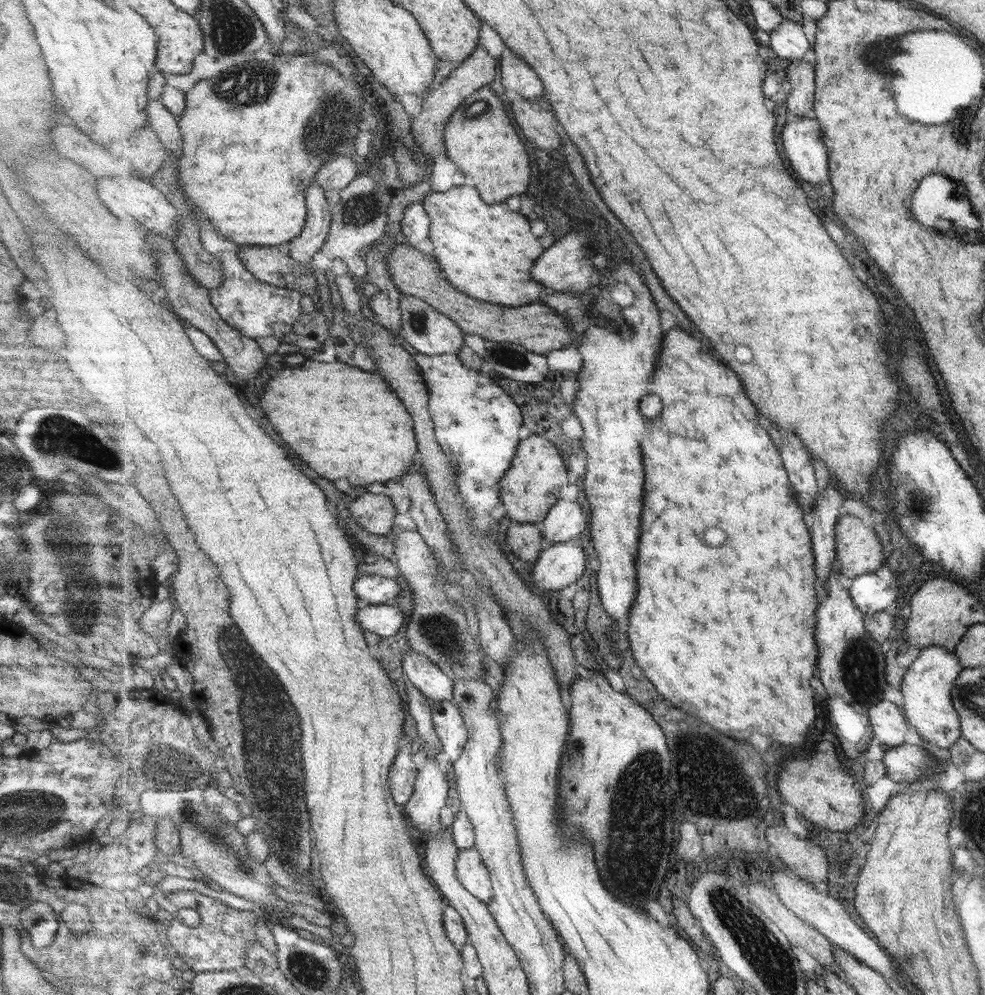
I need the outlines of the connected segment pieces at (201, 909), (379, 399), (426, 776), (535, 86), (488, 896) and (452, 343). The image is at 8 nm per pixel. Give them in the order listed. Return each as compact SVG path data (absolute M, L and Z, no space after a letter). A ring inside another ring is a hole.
M185 889L183 892L159 892L156 906L169 913L176 914L181 908L192 908L200 916L196 927L187 926L176 916L170 921L170 943L177 950L184 967L193 969L196 973L221 972L243 968L248 963L246 952L257 941L256 931L259 929L259 917L253 911L237 910L229 904L211 896L207 899L199 896L198 892Z
M336 359L333 364L328 361L308 360L294 366L299 368L289 368L287 376L291 376L291 384L297 384L297 388L273 388L271 380L263 392L261 402L275 430L313 470L317 470L329 480L347 478L355 486L359 484L363 488L373 482L400 480L410 473L416 460L415 456L420 450L414 418L384 376L367 372L353 366L351 362L340 362Z
M425 756L425 765L419 770L416 790L412 800L405 805L404 812L410 824L417 830L429 834L433 826L441 822L439 814L449 798L449 778L437 764L436 757Z
M507 44L501 53L500 66L502 84L506 88L532 101L537 100L538 96L544 96L546 90L537 72Z
M471 847L460 849L456 860L457 879L481 902L491 902L494 886L490 872L479 849Z
M401 296L401 333L406 339L404 343L413 351L429 356L439 356L444 354L459 354L465 342L465 332L452 320L439 312L428 302L413 296Z

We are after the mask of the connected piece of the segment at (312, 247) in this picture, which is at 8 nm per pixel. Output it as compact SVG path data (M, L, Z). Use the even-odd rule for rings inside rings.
M316 182L308 188L308 222L304 231L288 243L288 254L293 260L311 268L313 256L325 246L333 222L333 205L325 198L325 190Z

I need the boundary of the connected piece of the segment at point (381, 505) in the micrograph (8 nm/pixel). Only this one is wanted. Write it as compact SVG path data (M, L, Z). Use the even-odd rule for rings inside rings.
M363 492L362 497L355 498L351 504L351 514L357 519L357 522L360 522L365 530L369 529L377 534L386 535L393 532L397 513L398 508L394 505L392 498L383 494Z

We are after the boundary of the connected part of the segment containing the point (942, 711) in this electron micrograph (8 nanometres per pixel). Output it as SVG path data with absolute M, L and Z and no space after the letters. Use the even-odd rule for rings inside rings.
M941 645L924 648L919 656L904 670L900 692L903 696L903 709L908 721L917 730L923 747L939 749L953 748L957 740L963 738L960 712L953 704L952 692L954 683L964 671L960 656L951 649Z

